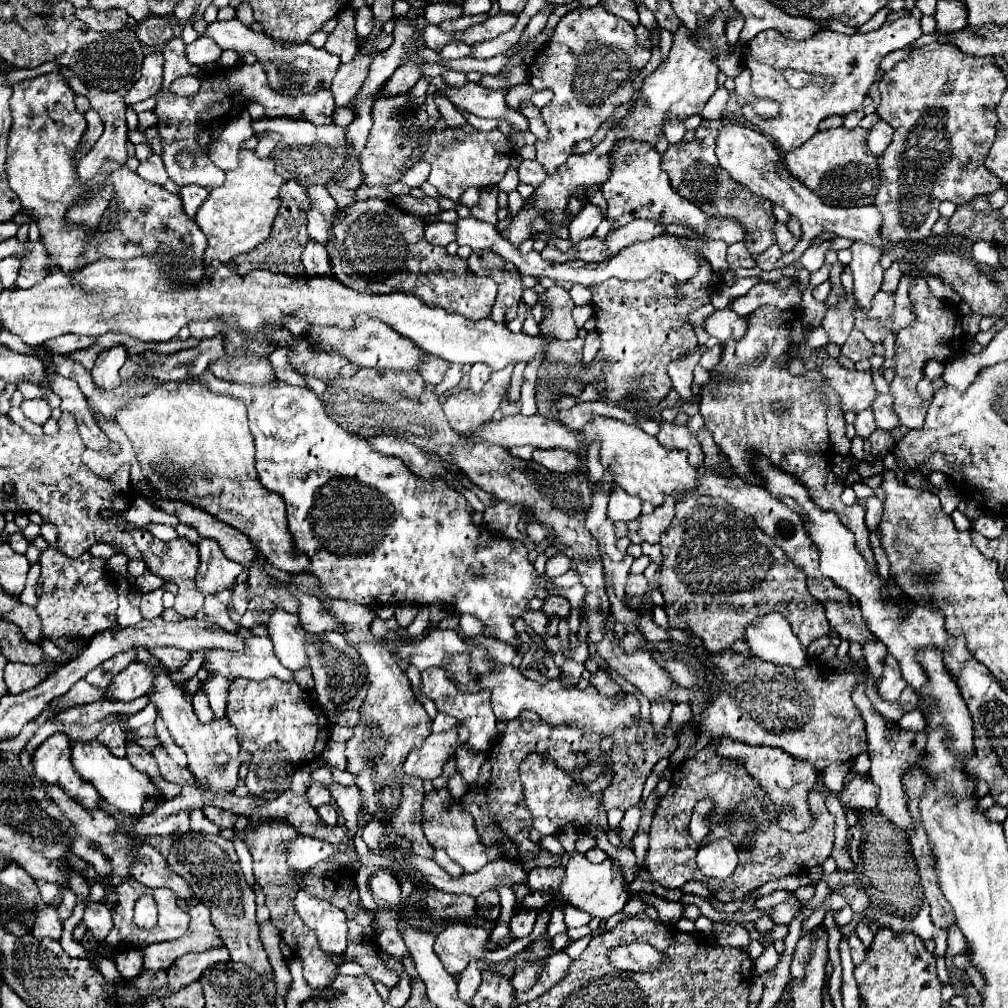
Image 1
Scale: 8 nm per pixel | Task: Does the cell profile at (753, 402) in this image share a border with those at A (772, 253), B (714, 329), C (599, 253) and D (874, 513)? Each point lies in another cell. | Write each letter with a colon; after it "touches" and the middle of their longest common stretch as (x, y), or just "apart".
A: apart
B: touches (741, 336)
C: apart
D: touches (863, 516)

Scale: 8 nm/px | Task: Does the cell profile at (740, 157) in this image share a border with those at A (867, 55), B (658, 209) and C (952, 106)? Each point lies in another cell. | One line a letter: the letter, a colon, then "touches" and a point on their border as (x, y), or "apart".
A: touches (766, 136)
B: apart
C: touches (881, 226)

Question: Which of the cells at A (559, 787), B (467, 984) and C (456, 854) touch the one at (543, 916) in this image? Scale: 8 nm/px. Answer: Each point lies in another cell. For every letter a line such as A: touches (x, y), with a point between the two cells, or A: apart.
A: apart
B: touches (468, 963)
C: apart

